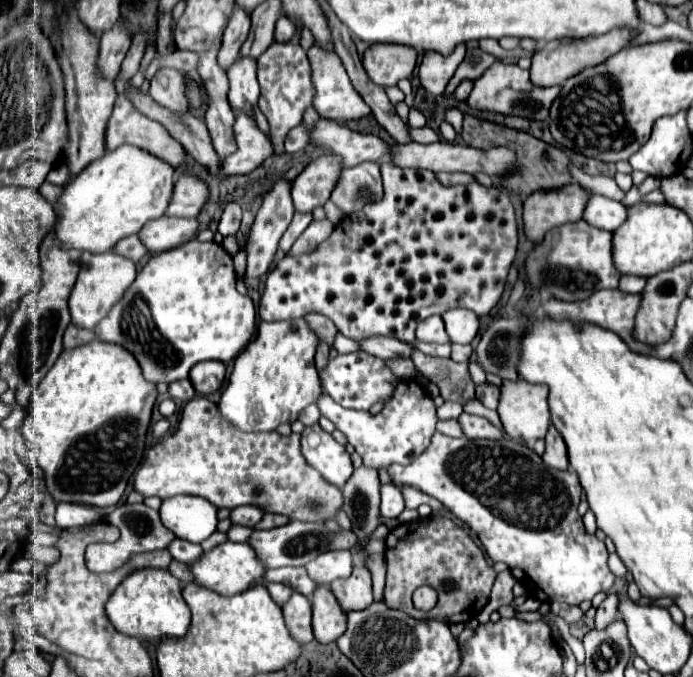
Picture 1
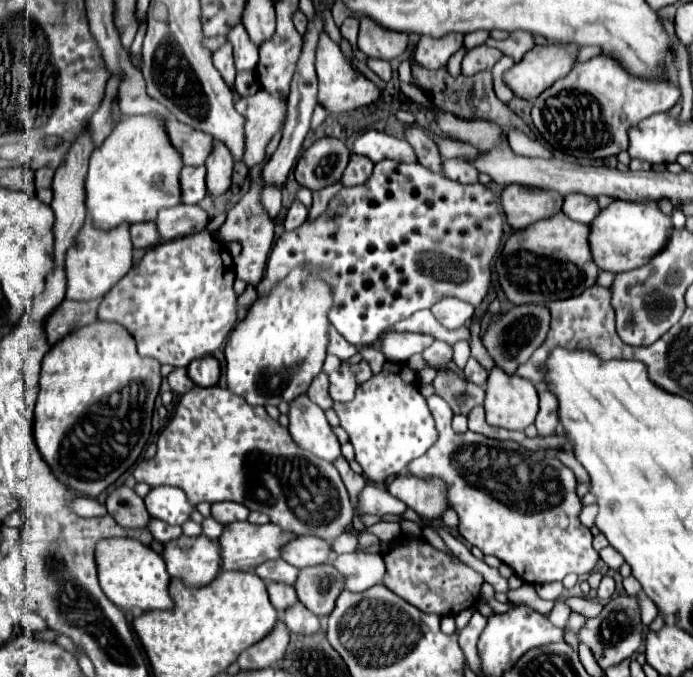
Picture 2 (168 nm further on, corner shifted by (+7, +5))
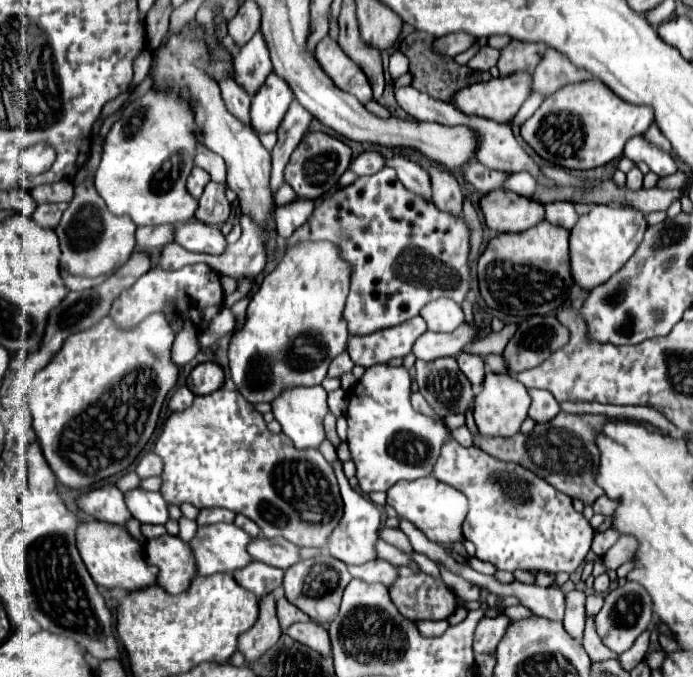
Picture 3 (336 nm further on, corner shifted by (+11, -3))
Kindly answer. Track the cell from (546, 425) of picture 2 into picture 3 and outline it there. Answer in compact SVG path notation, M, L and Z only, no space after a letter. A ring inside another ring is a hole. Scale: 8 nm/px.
M528 390L528 394L532 398L532 404L530 404L530 412L528 414L536 422L548 422L548 420L552 420L560 412L560 406L558 406L558 402L554 400L554 396L550 392Z

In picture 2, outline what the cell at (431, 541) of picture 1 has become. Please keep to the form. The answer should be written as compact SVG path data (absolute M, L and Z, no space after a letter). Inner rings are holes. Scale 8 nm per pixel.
M400 534L394 540L390 552L382 556L386 564L382 584L422 612L438 616L456 616L458 612L472 608L480 598L480 588L484 584L482 574L464 564L458 556L434 548L420 536Z

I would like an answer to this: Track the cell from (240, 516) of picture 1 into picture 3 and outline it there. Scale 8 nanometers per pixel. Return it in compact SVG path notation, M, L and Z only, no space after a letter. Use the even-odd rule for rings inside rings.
M204 508L200 510L196 524L204 526L204 524L216 524L216 522L234 522L234 512L232 510L224 510L224 508Z

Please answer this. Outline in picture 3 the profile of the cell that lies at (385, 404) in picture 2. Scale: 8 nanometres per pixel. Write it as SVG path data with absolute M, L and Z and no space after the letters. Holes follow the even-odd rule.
M376 364L366 368L362 380L356 382L352 390L348 390L348 446L352 452L352 460L358 468L356 478L360 482L362 492L386 492L390 486L394 486L398 480L416 480L432 474L432 468L436 466L436 460L440 456L440 448L444 442L452 440L452 430L446 428L442 420L434 420L430 416L424 416L416 412L410 404L410 376L404 366L386 366Z

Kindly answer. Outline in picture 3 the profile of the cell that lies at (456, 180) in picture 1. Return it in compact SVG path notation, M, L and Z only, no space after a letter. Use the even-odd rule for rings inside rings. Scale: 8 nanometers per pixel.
M470 162L464 168L464 180L468 180L476 192L486 194L492 192L496 188L502 188L502 184L508 180L508 172L498 172L498 170L490 170L480 162Z

